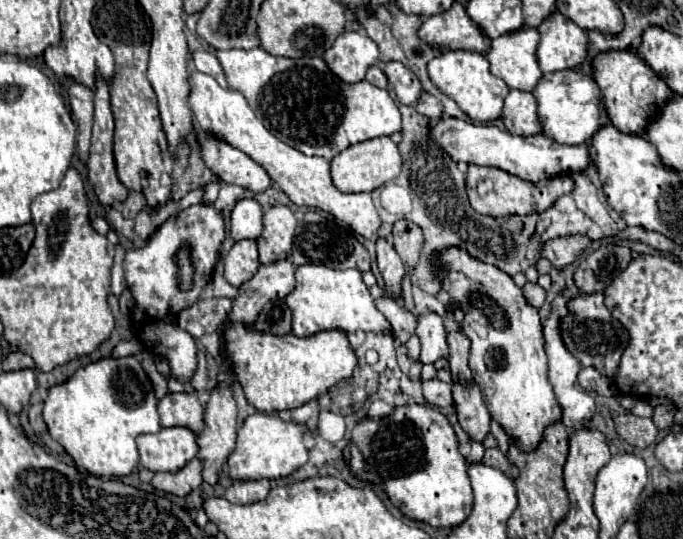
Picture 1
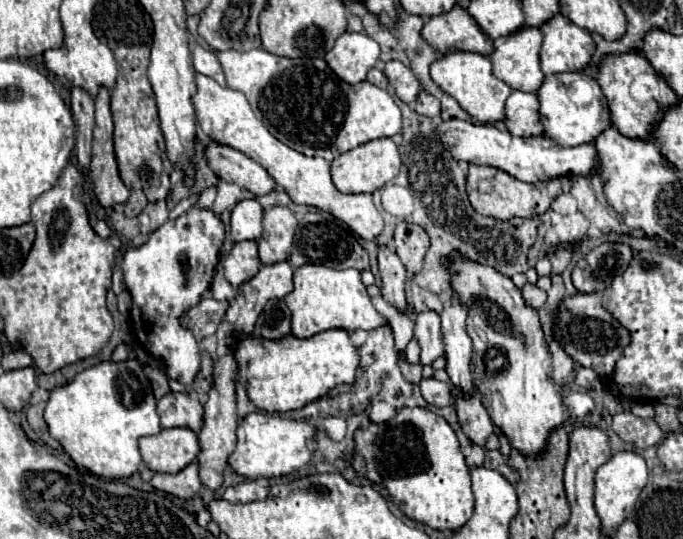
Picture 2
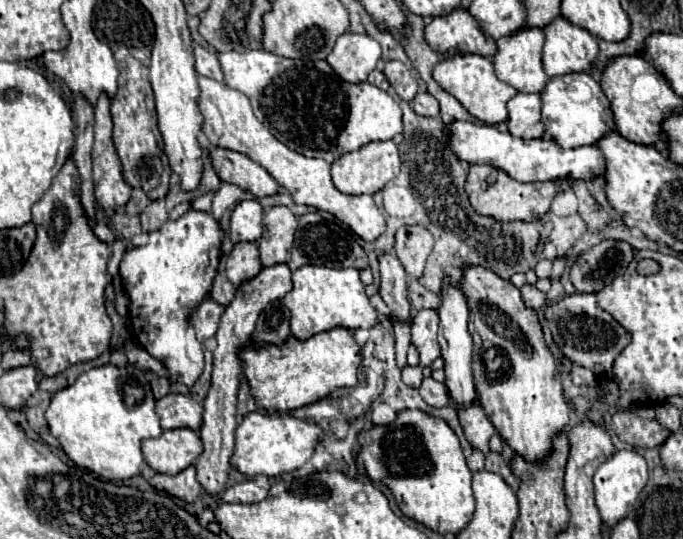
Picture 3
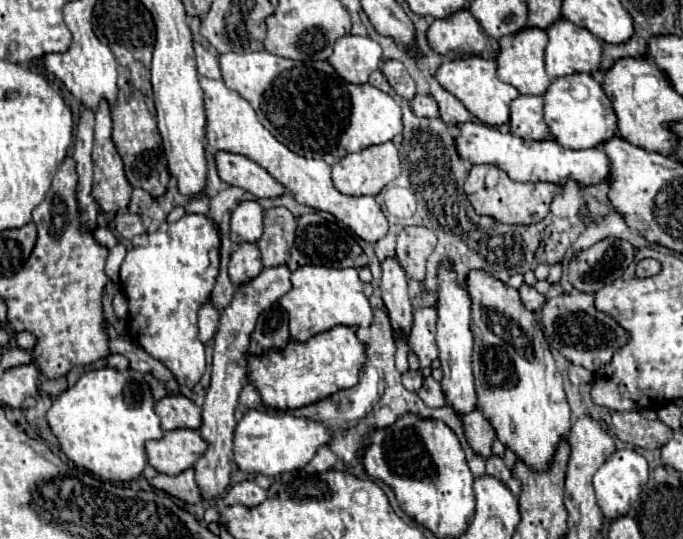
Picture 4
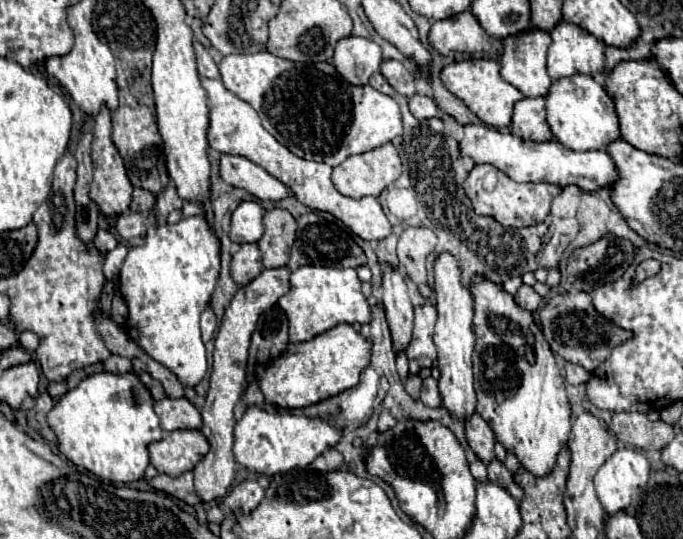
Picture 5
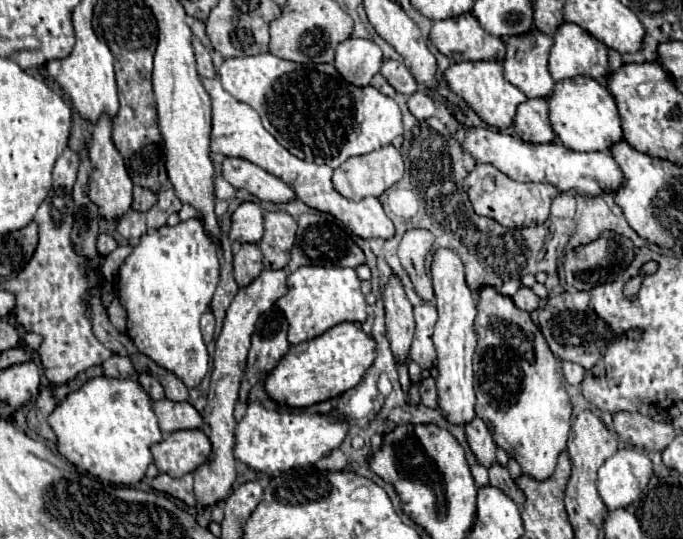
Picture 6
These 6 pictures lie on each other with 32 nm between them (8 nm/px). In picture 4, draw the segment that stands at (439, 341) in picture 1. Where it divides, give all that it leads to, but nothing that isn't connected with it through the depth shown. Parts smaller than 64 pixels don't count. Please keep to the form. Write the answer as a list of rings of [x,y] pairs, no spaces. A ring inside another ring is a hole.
[[[418,308],[414,312],[414,326],[410,330],[410,350],[420,358],[420,368],[430,366],[438,358],[436,346],[436,308]]]

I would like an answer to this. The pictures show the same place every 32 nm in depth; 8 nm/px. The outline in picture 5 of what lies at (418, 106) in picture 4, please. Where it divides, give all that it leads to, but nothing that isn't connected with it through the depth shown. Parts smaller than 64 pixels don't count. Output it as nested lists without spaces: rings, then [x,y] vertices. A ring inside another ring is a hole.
[[[414,94],[410,100],[410,112],[416,116],[416,118],[432,118],[432,116],[438,116],[438,104],[434,98],[430,96],[420,96],[420,94]]]

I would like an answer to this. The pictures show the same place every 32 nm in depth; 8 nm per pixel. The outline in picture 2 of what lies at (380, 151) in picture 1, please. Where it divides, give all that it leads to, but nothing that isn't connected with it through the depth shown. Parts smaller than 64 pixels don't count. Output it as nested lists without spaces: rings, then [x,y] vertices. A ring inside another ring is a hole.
[[[378,138],[364,142],[362,146],[356,146],[354,150],[348,150],[346,154],[340,154],[332,162],[332,182],[334,186],[344,192],[344,194],[362,194],[368,192],[372,194],[374,190],[382,188],[386,182],[398,176],[400,172],[400,152],[396,144],[390,138]]]

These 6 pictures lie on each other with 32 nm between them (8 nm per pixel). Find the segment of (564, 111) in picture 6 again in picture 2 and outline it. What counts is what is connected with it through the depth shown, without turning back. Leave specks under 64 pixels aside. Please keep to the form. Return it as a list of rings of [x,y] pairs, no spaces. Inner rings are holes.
[[[584,72],[548,74],[542,86],[536,90],[540,100],[540,122],[544,124],[544,134],[558,142],[560,146],[580,146],[594,142],[594,138],[612,126],[606,98],[598,82]]]

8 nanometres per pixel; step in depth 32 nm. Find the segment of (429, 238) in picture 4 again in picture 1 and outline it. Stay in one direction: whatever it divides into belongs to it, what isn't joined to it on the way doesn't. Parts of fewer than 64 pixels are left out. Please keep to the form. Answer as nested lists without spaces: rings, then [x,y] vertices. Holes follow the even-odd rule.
[[[402,218],[402,220],[394,222],[392,238],[394,238],[392,240],[394,248],[396,248],[398,256],[402,258],[402,262],[406,262],[410,268],[414,268],[418,264],[422,242],[424,242],[422,230],[414,222]]]

